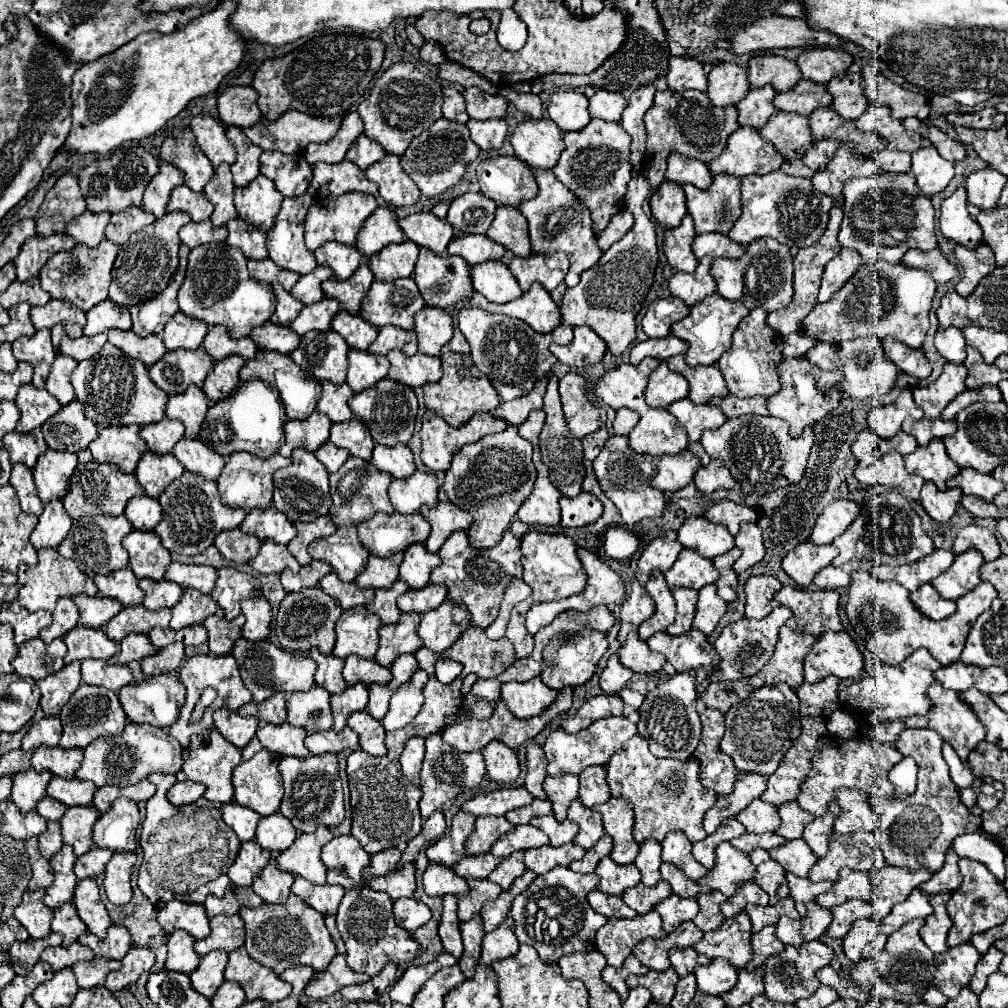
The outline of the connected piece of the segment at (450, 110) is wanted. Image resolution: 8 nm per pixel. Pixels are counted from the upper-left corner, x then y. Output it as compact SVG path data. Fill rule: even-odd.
M446 87L446 89L444 89L442 113L444 113L446 119L456 121L456 123L466 123L466 121L468 121L466 107L464 107L464 97L462 97L460 91L456 91L454 87Z

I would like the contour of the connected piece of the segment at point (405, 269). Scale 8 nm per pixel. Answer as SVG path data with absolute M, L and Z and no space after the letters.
M412 241L384 247L378 255L368 259L368 265L378 281L394 281L400 277L410 277L418 257L418 247Z

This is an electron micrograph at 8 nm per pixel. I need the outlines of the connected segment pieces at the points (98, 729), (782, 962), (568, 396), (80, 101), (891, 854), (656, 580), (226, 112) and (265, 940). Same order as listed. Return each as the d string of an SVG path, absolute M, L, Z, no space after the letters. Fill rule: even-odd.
M82 683L76 689L76 693L70 697L70 701L64 705L60 719L62 719L62 727L64 727L60 747L64 747L64 749L72 749L72 747L84 749L98 737L110 739L110 737L120 735L126 727L126 715L118 701L118 695L110 689L94 687L94 685L86 685L86 683Z
M822 941L804 943L800 949L788 945L784 949L784 953L770 957L764 965L766 997L772 999L772 1001L782 1001L782 1003L796 1003L798 999L810 997L820 987L816 971L830 965L830 961L832 961L832 949L828 945L822 945Z
M574 371L560 377L560 397L566 415L566 425L574 437L584 439L586 435L602 429L606 425L606 413L594 407L588 399L588 381L584 375Z
M224 1L214 11L202 13L180 31L172 31L168 35L144 33L132 39L130 43L122 45L120 49L92 63L84 63L72 77L72 129L62 149L80 155L106 155L112 149L120 147L124 141L154 135L160 127L166 125L166 121L176 117L194 97L202 97L216 91L220 81L240 65L240 59L246 53L246 43L240 41L240 37L228 29L228 15L232 13L232 9L236 9L236 5L232 1Z
M904 729L894 743L904 757L912 757L918 763L918 787L902 801L874 799L874 811L878 815L878 843L888 865L906 867L912 871L930 869L936 873L942 869L946 851L954 837L980 829L980 817L970 815L960 801L960 789L948 775L948 765L942 757L942 737L932 729Z
M652 571L652 575L646 583L646 591L656 603L656 613L638 627L638 633L640 633L642 641L646 641L656 631L666 631L666 627L676 617L676 601L674 601L674 597L670 593L670 587L666 585L666 579L660 571Z
M228 87L218 97L220 121L236 127L252 127L260 121L260 109L256 105L258 93L252 87Z
M290 893L286 903L280 903L280 905L264 903L258 909L242 907L238 915L242 917L244 927L246 927L244 947L248 955L260 965L266 965L268 969L272 969L276 975L280 975L282 971L294 965L310 965L316 971L320 971L336 955L336 945L324 925L324 915L308 907L294 893Z

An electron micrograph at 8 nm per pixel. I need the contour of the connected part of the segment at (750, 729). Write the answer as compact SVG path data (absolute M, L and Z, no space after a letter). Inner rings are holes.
M784 683L756 689L748 699L732 705L726 713L726 733L720 743L722 751L734 759L738 773L758 773L770 777L796 737L800 735L800 701Z

